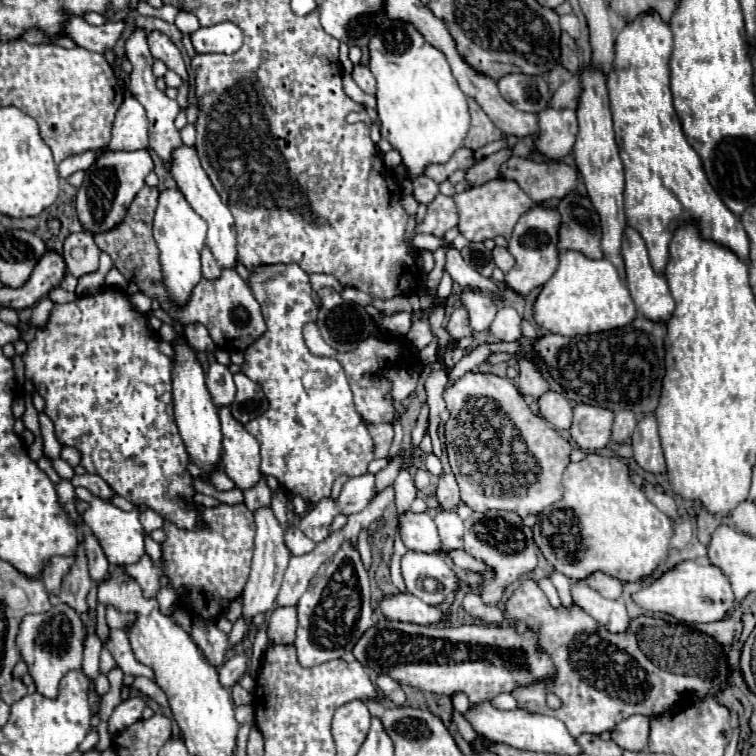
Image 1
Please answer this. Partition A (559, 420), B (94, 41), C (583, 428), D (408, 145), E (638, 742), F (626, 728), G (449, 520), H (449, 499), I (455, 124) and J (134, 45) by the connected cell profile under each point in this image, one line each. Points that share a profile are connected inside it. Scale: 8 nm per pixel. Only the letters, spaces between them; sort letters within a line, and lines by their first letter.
A
B
C
D I
E F
G
H
J

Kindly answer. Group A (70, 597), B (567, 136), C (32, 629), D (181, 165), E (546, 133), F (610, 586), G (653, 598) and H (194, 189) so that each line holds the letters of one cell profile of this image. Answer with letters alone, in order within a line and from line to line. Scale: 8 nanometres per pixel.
A
B E
C
D H
F
G

